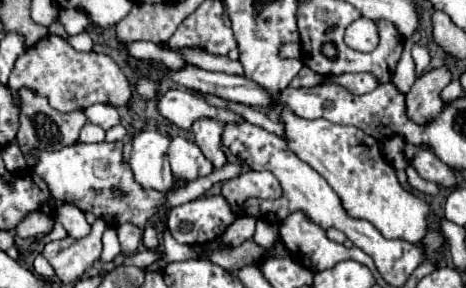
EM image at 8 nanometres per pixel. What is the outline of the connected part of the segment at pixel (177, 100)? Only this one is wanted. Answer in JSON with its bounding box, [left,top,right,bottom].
[157,89,241,129]

